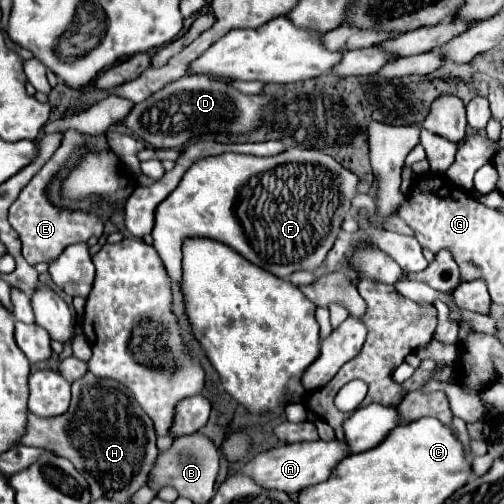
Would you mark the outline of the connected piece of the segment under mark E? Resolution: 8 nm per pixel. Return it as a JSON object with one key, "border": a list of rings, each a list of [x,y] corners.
{"border":[[[68,130],[64,132],[64,140],[60,144],[60,148],[54,152],[54,156],[42,166],[42,170],[30,180],[30,184],[20,192],[18,196],[17,209],[9,209],[8,221],[13,229],[18,233],[22,247],[21,253],[28,264],[38,264],[38,262],[50,262],[54,260],[66,246],[70,244],[78,244],[78,242],[88,242],[90,238],[100,238],[102,236],[102,220],[98,220],[94,214],[88,212],[70,212],[70,210],[60,210],[56,206],[52,206],[46,198],[46,184],[52,178],[54,172],[58,172],[66,160],[70,158],[74,146],[82,146],[84,144],[84,136],[76,130]]]}

